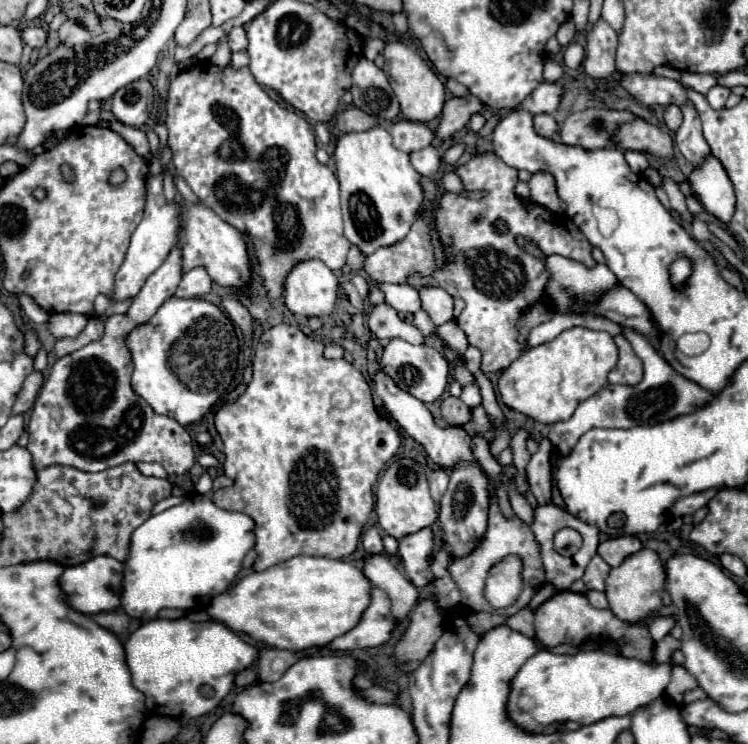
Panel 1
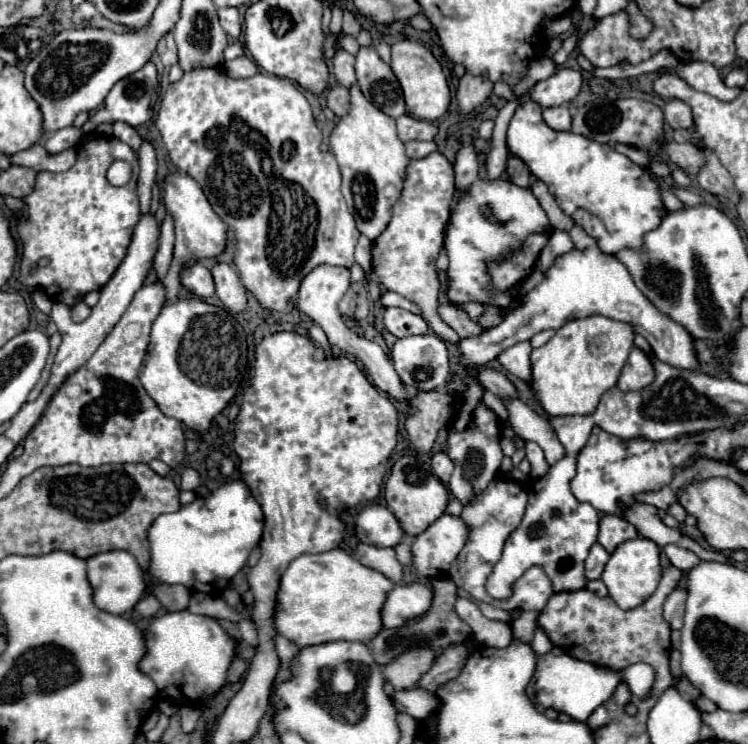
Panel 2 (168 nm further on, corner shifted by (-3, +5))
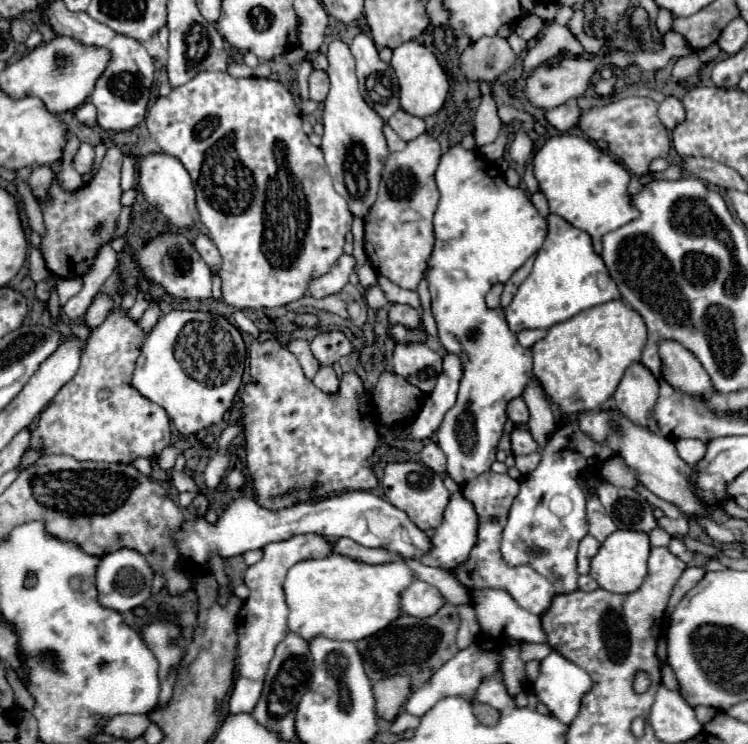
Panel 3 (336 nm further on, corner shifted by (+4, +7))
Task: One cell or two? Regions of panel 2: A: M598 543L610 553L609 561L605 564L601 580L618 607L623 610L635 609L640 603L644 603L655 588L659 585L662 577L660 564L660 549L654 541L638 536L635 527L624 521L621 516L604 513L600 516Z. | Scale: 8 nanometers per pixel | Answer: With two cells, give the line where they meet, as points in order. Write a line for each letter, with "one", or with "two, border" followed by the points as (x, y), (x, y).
A: two, border (637, 536), (623, 540), (612, 553)

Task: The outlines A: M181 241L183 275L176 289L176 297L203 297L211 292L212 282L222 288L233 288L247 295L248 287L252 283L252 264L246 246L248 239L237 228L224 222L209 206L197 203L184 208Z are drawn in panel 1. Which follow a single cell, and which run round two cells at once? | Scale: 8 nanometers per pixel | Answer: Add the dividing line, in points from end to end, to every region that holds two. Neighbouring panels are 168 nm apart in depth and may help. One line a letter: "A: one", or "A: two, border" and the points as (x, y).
A: two, border (183, 273), (193, 267), (202, 266), (213, 281)

